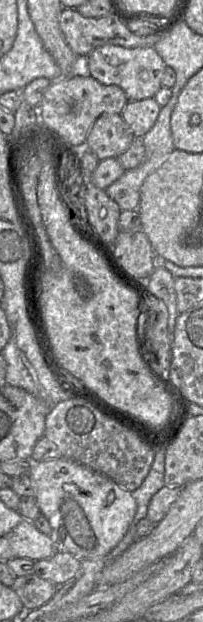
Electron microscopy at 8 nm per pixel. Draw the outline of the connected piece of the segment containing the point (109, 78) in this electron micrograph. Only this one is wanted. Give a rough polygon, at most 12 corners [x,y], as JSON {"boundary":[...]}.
{"boundary":[[104,45],[83,72],[129,101],[154,98],[166,64],[153,47]]}

